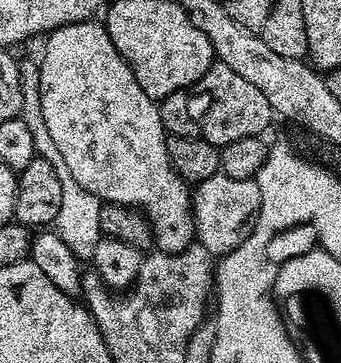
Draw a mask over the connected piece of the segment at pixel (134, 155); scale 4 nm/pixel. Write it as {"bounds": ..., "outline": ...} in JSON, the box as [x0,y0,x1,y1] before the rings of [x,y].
{"bounds":[39,19,195,252],"outline":[[[91,19],[84,20],[78,24],[68,24],[48,33],[45,42],[45,53],[42,54],[41,60],[39,59],[41,72],[39,90],[42,94],[43,122],[47,126],[48,133],[51,134],[52,141],[55,142],[56,150],[60,154],[63,154],[63,159],[67,162],[67,170],[71,170],[71,176],[84,189],[89,190],[91,194],[95,194],[101,202],[106,204],[122,204],[128,208],[136,208],[144,212],[147,219],[149,219],[149,224],[153,228],[153,238],[156,247],[160,251],[181,252],[183,249],[189,247],[195,240],[195,213],[190,185],[176,172],[172,166],[171,158],[168,156],[167,133],[163,122],[159,118],[158,101],[152,100],[143,90],[143,86],[139,86],[139,82],[135,78],[131,66],[121,57],[119,50],[115,50],[115,42],[111,42],[104,23]]]}

